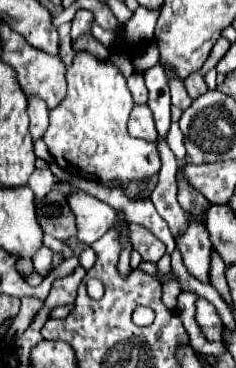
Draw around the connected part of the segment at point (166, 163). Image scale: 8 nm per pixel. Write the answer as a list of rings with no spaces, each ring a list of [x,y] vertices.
[[[157,141],[157,149],[161,155],[161,171],[159,171],[159,183],[155,187],[155,191],[151,193],[151,201],[157,209],[157,213],[169,223],[171,235],[181,235],[179,231],[183,231],[187,227],[187,215],[185,211],[179,207],[177,203],[177,169],[179,163],[173,155],[173,151],[169,149],[167,141]]]

